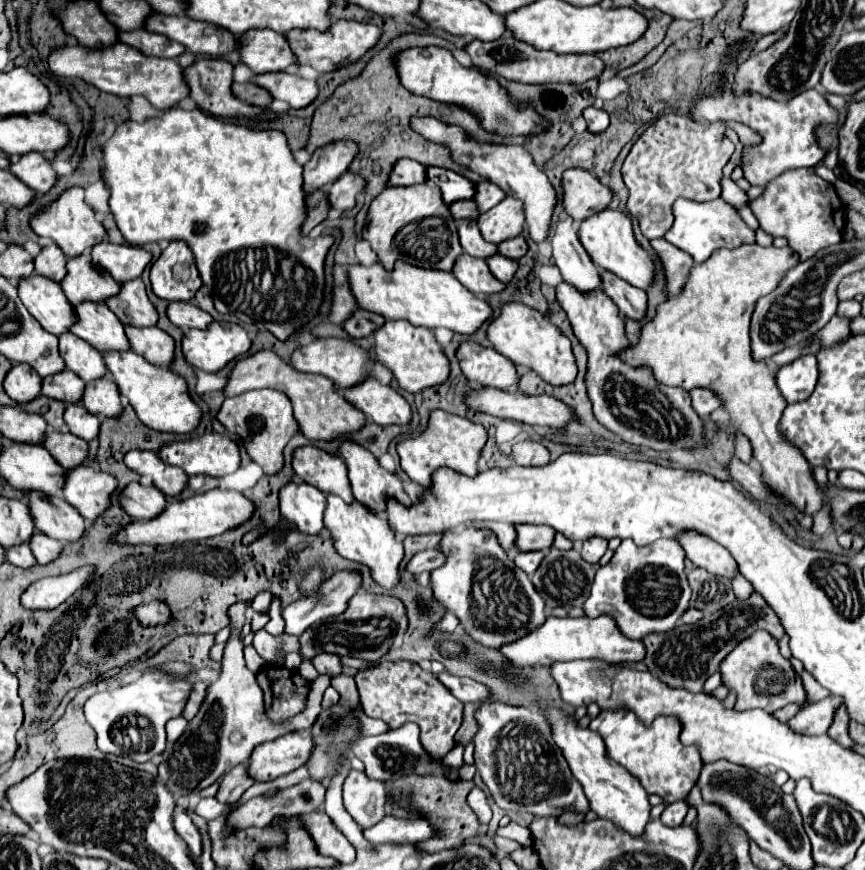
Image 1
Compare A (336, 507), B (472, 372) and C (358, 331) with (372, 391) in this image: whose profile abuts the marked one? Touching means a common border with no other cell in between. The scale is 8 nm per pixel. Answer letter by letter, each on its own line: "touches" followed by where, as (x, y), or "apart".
A: apart
B: apart
C: apart

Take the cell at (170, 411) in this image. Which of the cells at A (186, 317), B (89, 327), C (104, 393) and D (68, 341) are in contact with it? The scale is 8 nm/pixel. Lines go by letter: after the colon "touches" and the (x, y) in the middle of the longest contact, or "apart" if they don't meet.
A: apart
B: touches (115, 351)
C: touches (115, 382)
D: touches (103, 363)

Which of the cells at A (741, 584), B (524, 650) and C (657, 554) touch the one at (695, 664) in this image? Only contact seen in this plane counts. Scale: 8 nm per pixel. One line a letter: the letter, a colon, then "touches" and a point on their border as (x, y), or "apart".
A: touches (747, 597)
B: touches (644, 649)
C: touches (659, 632)

